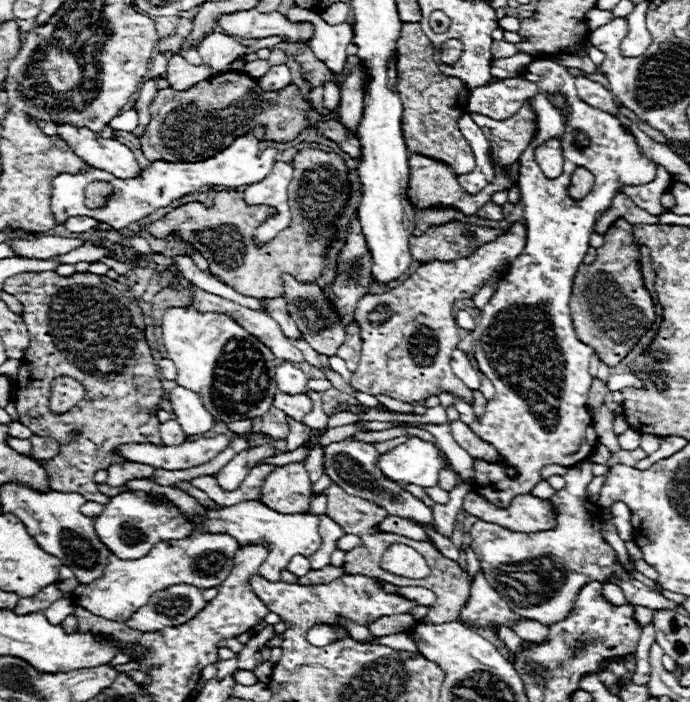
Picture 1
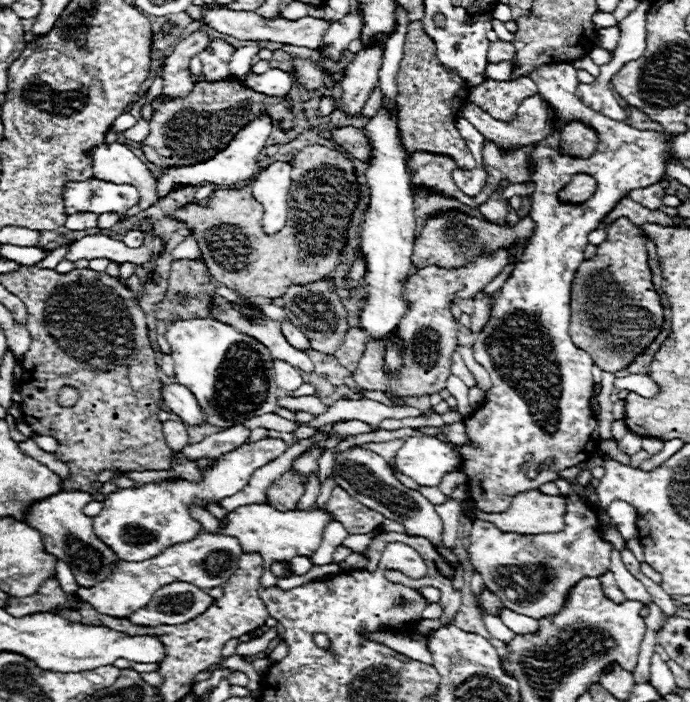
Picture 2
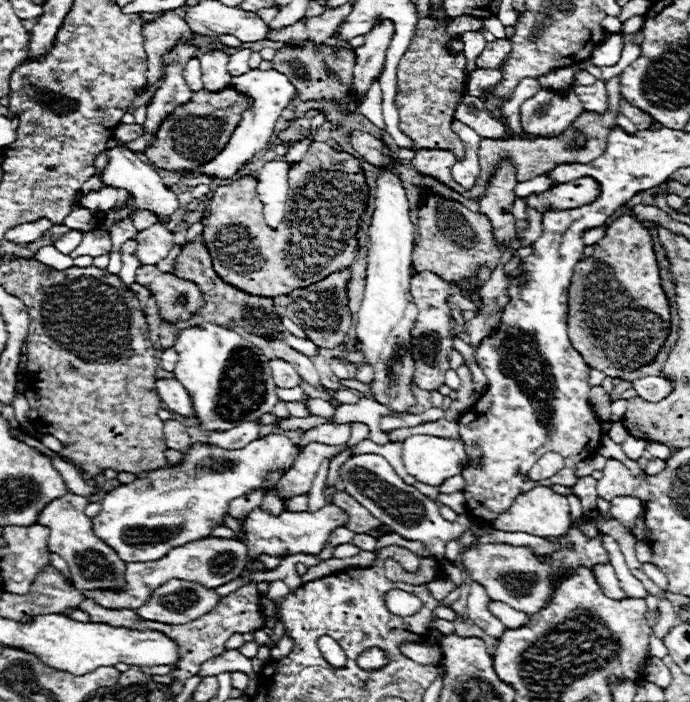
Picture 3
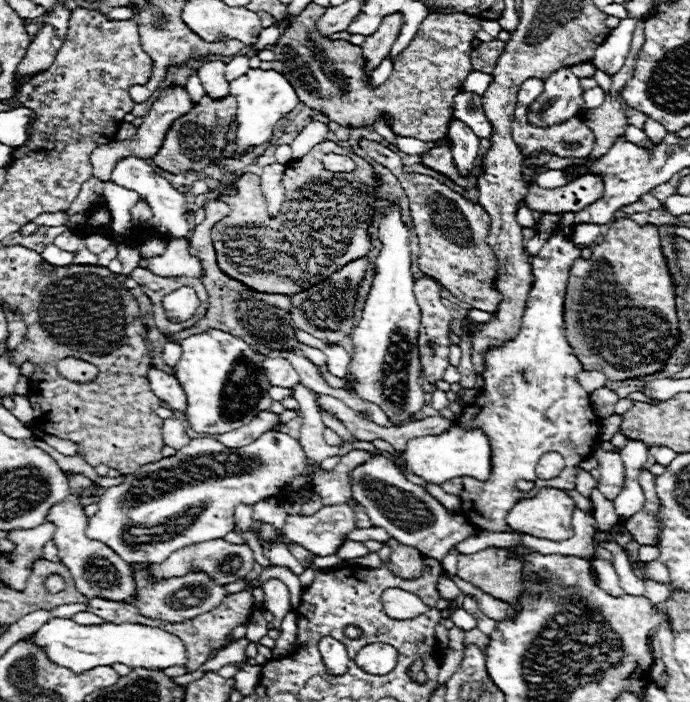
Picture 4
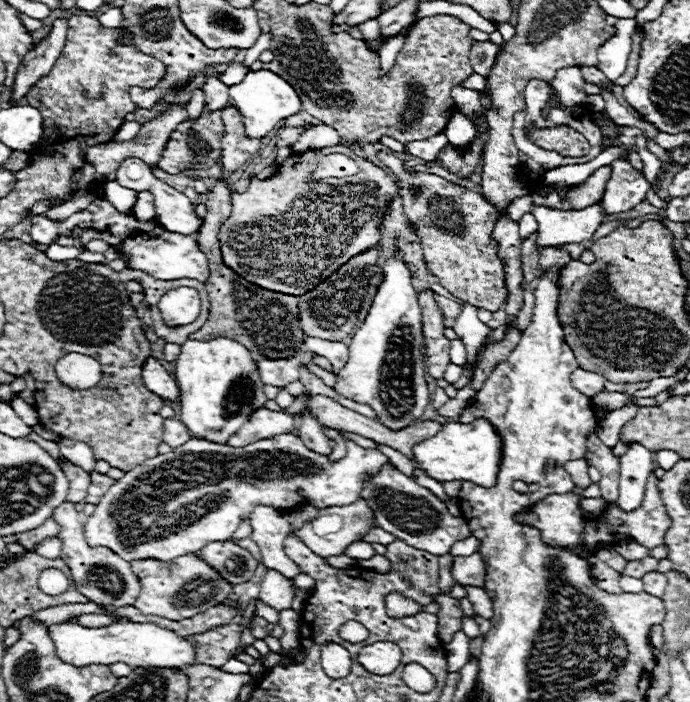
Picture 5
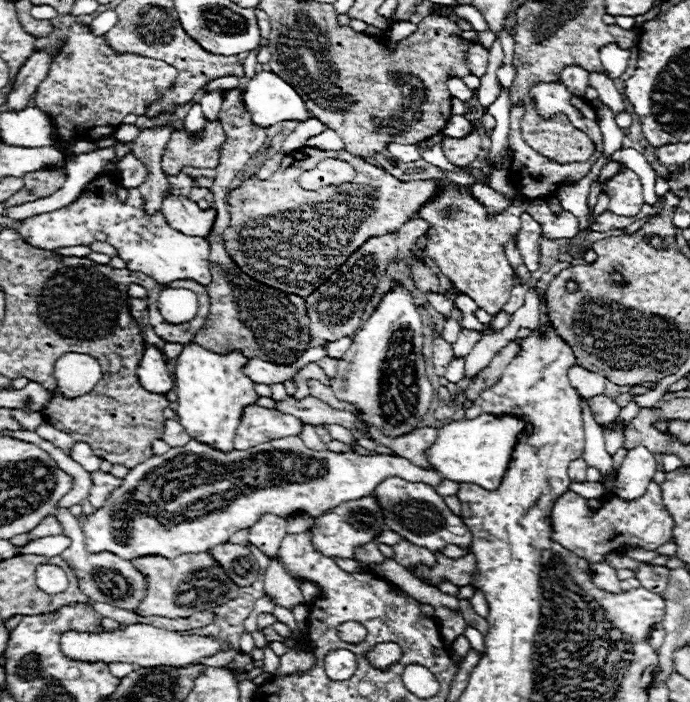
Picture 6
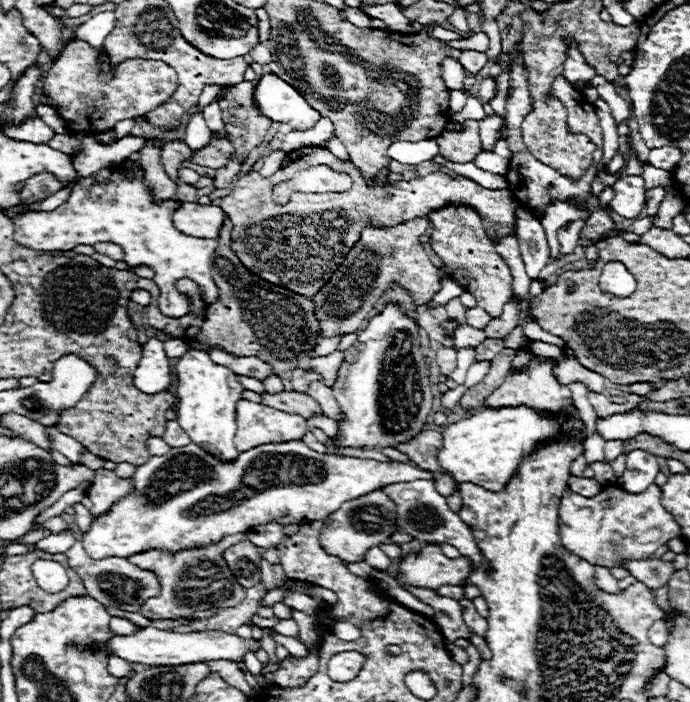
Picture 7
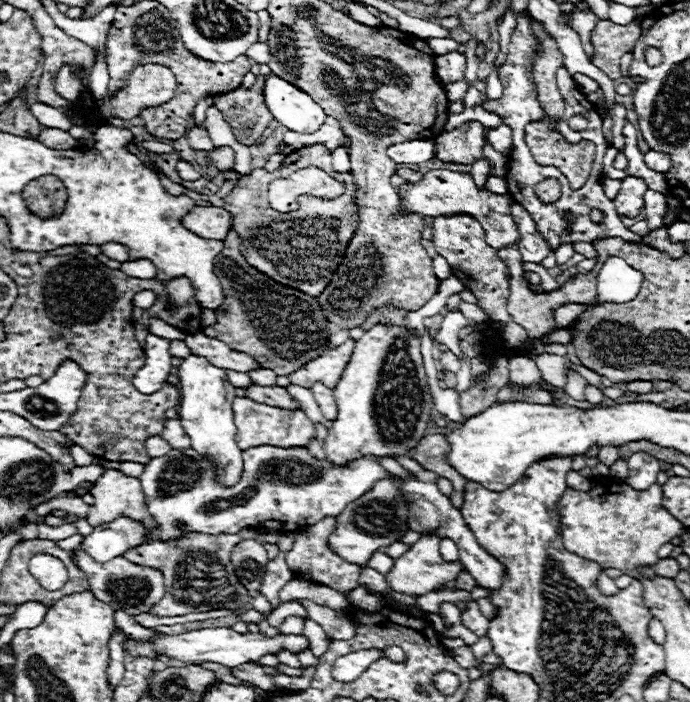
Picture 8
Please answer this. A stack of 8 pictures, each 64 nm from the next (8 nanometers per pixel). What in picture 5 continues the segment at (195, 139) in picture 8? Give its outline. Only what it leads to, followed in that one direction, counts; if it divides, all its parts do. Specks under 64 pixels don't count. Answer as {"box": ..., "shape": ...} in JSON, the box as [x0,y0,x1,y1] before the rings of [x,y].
{"box":[188,88,204,118],"shape":[[[196,88],[190,96],[190,102],[188,102],[188,116],[198,118],[202,112],[202,106],[204,106],[204,90]]]}

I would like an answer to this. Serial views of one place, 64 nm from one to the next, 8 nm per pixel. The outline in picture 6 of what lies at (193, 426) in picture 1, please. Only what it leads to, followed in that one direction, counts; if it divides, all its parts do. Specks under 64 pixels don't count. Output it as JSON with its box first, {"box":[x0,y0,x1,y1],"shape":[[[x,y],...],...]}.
{"box":[138,346,174,396],"shape":[[[146,346],[146,352],[138,366],[138,380],[148,392],[154,392],[154,394],[166,396],[174,388],[174,380],[168,372],[166,358],[158,348]]]}

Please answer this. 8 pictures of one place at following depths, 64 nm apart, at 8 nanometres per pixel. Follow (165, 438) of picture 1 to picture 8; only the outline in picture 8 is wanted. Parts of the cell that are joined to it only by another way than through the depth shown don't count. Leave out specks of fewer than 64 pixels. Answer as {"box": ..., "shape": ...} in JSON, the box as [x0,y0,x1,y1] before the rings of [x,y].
{"box":[162,420,190,450],"shape":[[[168,420],[166,426],[164,426],[164,432],[162,432],[162,438],[176,450],[184,450],[184,448],[190,448],[190,438],[186,436],[180,420]]]}

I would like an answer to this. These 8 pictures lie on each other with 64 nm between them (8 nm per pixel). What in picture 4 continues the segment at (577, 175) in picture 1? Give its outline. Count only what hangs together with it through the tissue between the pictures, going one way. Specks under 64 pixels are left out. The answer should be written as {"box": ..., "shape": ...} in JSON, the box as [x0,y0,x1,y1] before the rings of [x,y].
{"box":[524,174,604,212],"shape":[[[588,174],[578,180],[568,182],[566,186],[544,190],[538,186],[530,186],[524,202],[530,210],[540,210],[540,212],[576,212],[586,208],[588,204],[596,202],[604,192],[604,184],[600,176]]]}

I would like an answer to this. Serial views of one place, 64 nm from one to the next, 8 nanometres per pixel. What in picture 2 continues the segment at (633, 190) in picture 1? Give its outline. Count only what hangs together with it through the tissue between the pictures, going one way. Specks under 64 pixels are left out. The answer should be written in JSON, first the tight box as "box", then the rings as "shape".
{"box":[628,180,664,210],"shape":[[[662,180],[656,182],[656,186],[646,186],[644,190],[632,190],[632,194],[628,194],[628,196],[648,210],[658,210],[662,204],[662,198],[664,198]]]}

